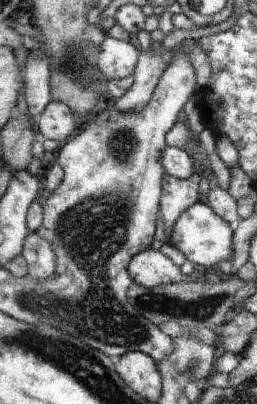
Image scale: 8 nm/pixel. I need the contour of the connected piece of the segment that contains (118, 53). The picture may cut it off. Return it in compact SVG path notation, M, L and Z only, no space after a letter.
M107 36L101 43L97 67L108 80L119 80L132 75L140 50L132 41L117 40Z

